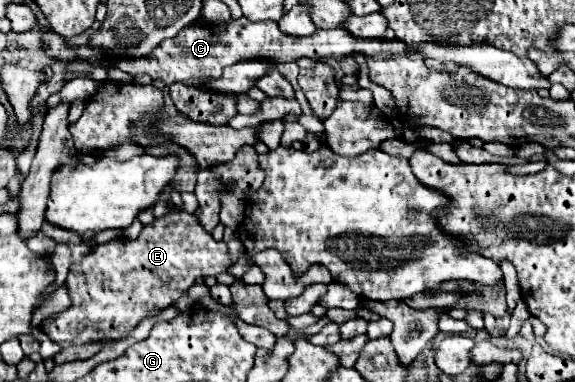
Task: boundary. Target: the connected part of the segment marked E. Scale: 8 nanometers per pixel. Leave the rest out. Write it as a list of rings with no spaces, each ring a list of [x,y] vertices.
[[[178,210],[168,212],[162,218],[154,220],[152,224],[144,226],[142,234],[136,240],[128,240],[128,238],[110,240],[108,244],[96,246],[96,252],[90,250],[78,264],[72,264],[66,278],[66,288],[72,304],[68,310],[44,318],[44,332],[62,348],[90,344],[90,342],[112,344],[118,338],[126,336],[142,318],[146,318],[148,312],[156,308],[162,310],[174,304],[180,296],[186,294],[186,290],[196,282],[196,278],[216,276],[220,272],[226,272],[230,264],[232,262],[226,244],[216,242],[208,232],[204,232],[204,228],[200,228],[194,214],[178,212]]]

